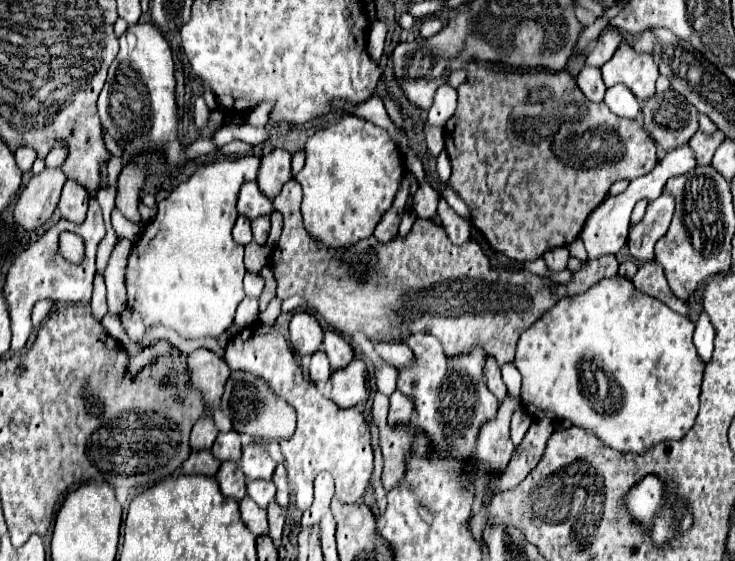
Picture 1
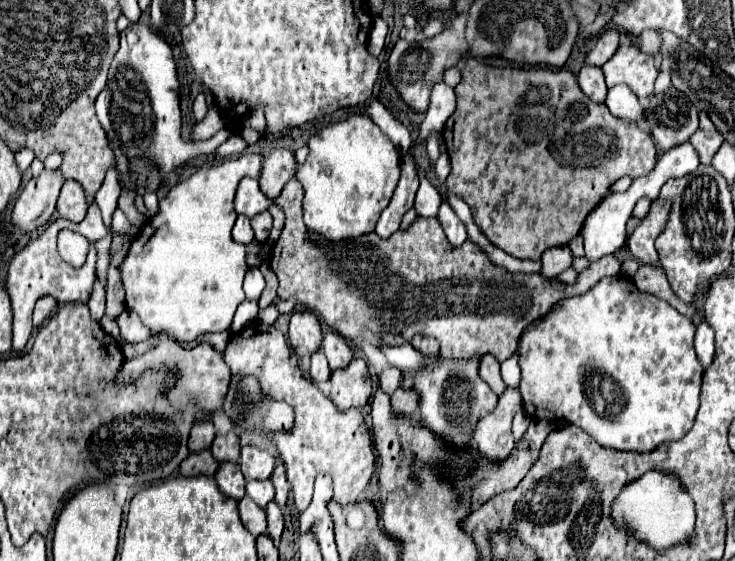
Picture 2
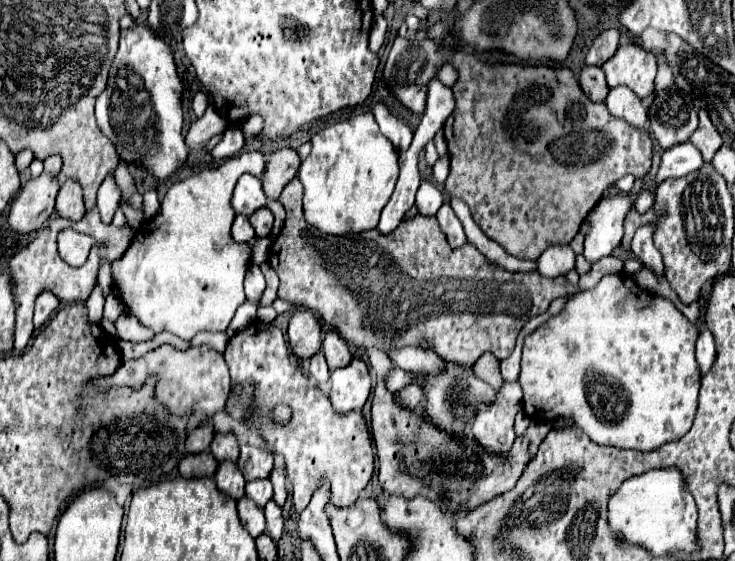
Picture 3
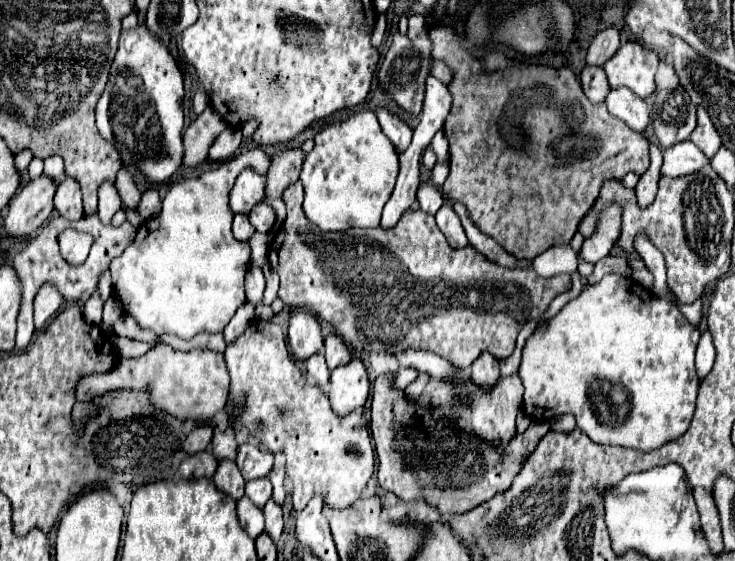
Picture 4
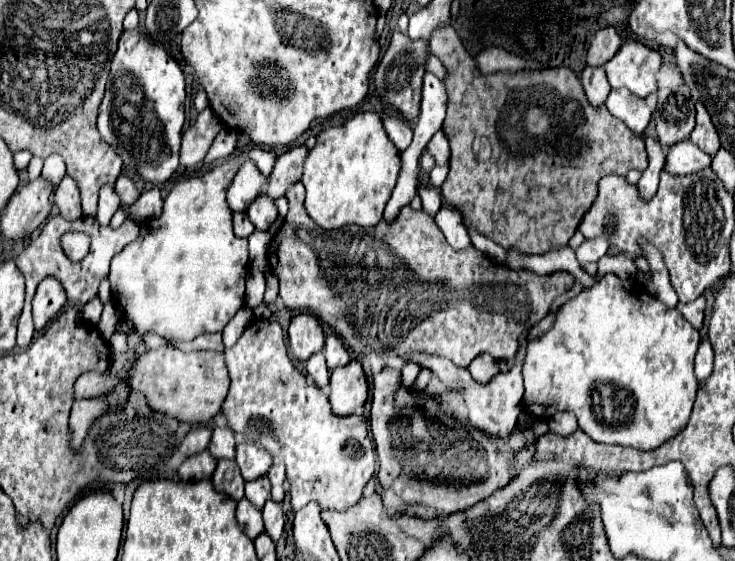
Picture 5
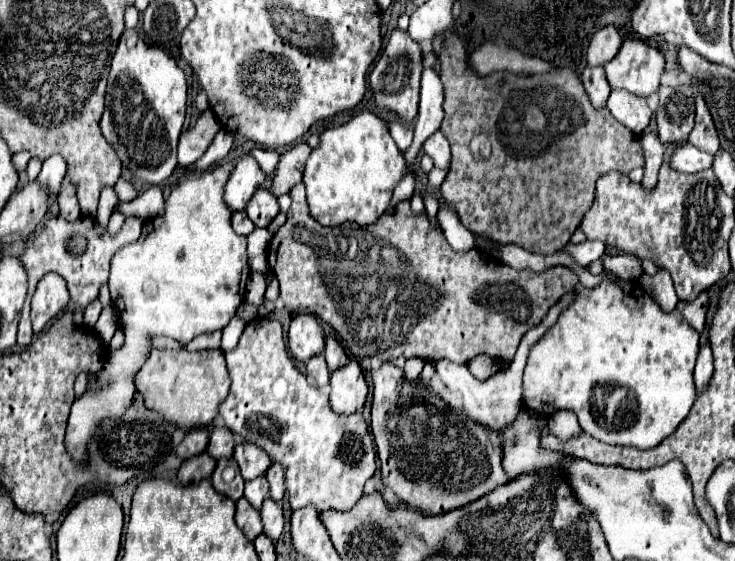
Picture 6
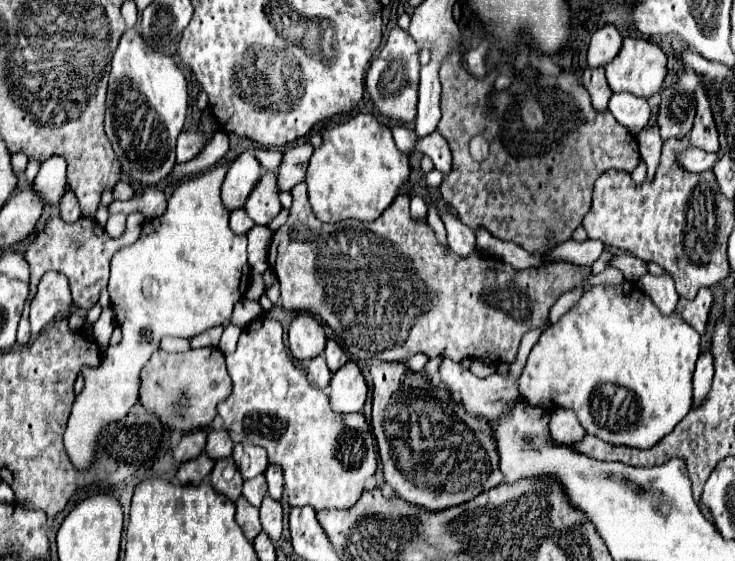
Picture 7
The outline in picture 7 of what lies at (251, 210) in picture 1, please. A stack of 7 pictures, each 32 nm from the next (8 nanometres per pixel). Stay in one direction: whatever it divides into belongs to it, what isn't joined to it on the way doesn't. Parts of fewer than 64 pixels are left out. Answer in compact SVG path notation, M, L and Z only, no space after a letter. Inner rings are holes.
M248 148L228 164L228 172L222 184L222 202L228 210L242 208L252 186L260 180L262 166L254 156L254 150Z

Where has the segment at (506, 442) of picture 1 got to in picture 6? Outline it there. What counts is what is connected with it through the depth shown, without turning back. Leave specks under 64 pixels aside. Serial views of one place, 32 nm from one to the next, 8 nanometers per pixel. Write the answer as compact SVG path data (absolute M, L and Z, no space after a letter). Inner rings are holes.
M572 290L570 294L564 294L552 308L550 312L546 314L546 318L542 320L540 326L528 330L524 336L522 336L522 342L518 346L518 352L512 360L512 364L504 370L504 372L496 372L494 376L490 376L488 380L478 380L470 374L468 366L462 366L462 364L454 364L450 360L434 360L434 366L436 366L436 372L440 374L440 380L444 382L446 386L446 396L442 396L452 408L458 408L458 410L466 410L468 416L480 424L486 424L488 428L492 430L500 430L504 428L506 424L510 424L516 416L516 412L520 410L520 404L522 404L522 370L526 366L526 358L528 358L528 352L530 352L530 344L536 344L536 340L550 328L556 324L558 316L576 300L578 296L578 290Z

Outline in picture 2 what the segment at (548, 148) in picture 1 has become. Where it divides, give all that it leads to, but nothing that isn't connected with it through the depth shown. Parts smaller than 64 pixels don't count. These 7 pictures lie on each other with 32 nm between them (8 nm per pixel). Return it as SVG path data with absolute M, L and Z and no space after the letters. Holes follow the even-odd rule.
M464 56L460 70L462 80L454 88L458 106L442 132L452 162L446 192L460 196L470 206L474 222L488 240L514 258L538 260L546 248L566 246L618 178L646 176L656 164L652 134L638 124L614 118L606 104L588 100L580 90L576 76L566 68L498 68L484 64L474 56ZM598 128L612 134L612 142L608 144L606 156L600 158L600 164L598 144L596 150L594 144L588 144L592 138L590 130Z

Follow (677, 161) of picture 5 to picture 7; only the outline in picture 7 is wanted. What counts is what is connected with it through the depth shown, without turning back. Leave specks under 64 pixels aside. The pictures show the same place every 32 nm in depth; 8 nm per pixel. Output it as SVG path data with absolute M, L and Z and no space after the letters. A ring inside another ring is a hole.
M688 148L680 158L678 158L678 164L690 172L704 172L704 170L712 170L714 164L718 160L718 152L704 152L700 148Z

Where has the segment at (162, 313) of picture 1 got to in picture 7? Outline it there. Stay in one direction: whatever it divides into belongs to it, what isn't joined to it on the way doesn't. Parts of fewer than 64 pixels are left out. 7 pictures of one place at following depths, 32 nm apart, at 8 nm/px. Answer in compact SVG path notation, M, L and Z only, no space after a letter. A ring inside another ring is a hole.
M258 148L256 150L256 158L260 160L260 164L266 168L266 170L276 170L280 166L280 160L282 160L282 152L278 148ZM218 164L214 166L214 170L206 170L200 176L190 176L182 180L168 198L166 214L152 220L152 228L148 222L146 228L142 228L140 238L132 246L122 248L112 258L108 292L116 324L122 330L122 340L116 346L108 346L104 350L102 360L96 368L82 368L86 384L84 390L76 396L68 428L64 432L64 448L76 470L88 470L90 466L94 466L98 458L98 442L108 426L128 416L128 412L140 402L140 372L150 356L160 350L160 340L164 336L194 338L196 334L212 326L224 326L232 314L234 304L246 292L250 278L250 266L246 262L246 238L236 236L230 230L230 212L222 206L220 200L220 184L226 176L226 168L226 164Z

